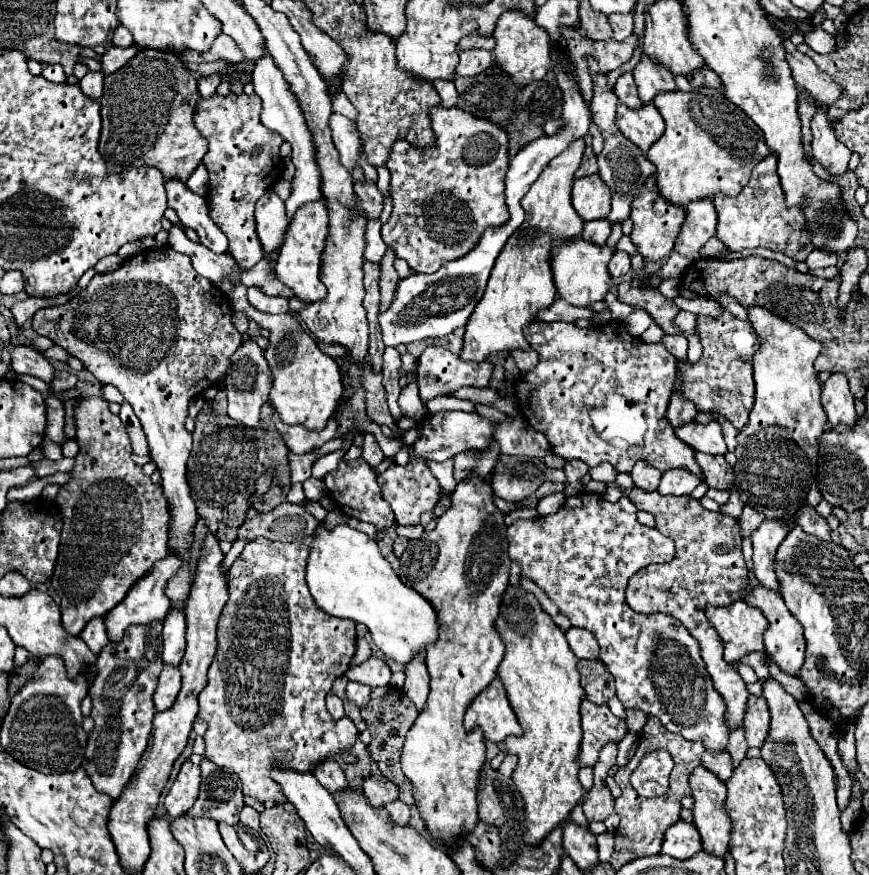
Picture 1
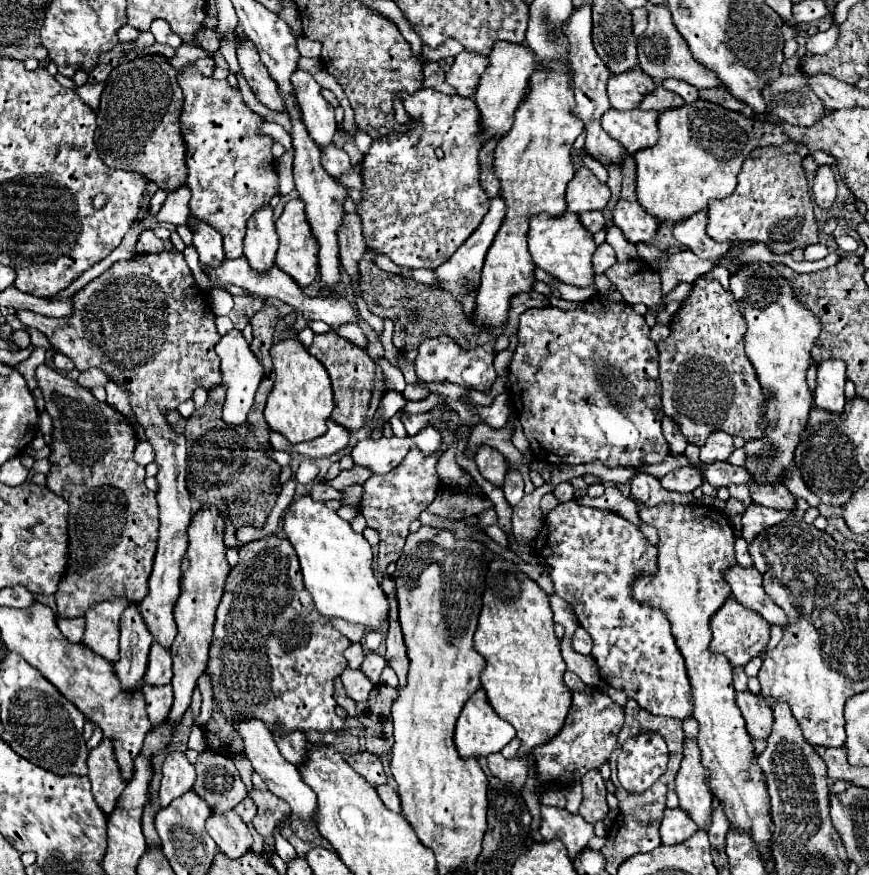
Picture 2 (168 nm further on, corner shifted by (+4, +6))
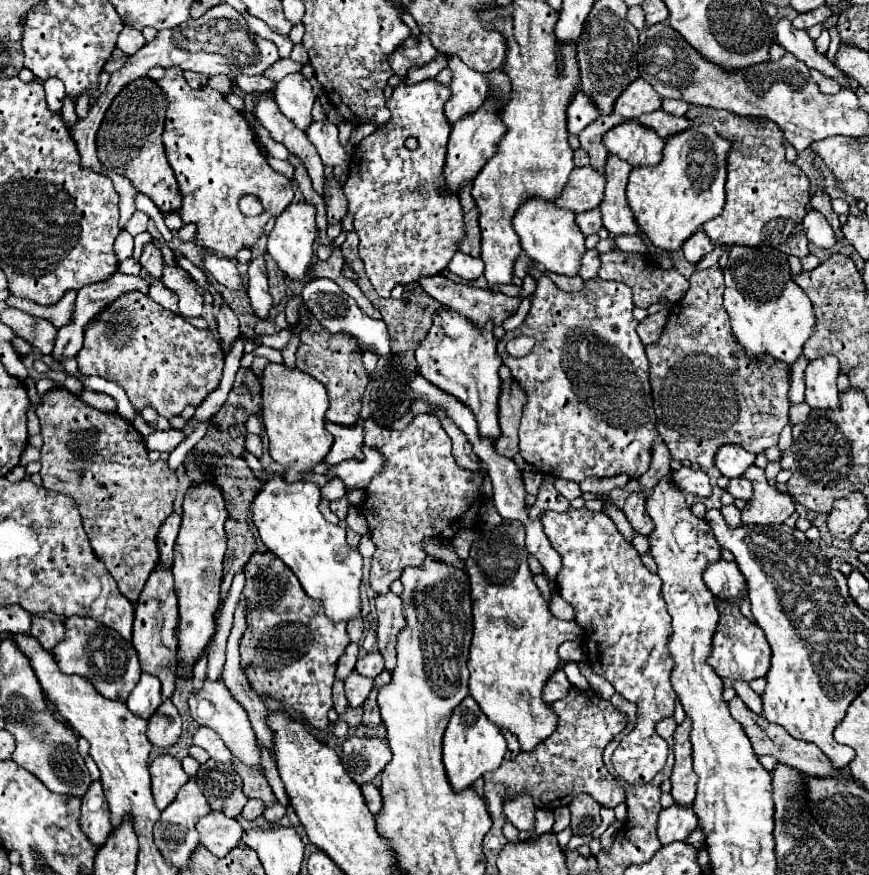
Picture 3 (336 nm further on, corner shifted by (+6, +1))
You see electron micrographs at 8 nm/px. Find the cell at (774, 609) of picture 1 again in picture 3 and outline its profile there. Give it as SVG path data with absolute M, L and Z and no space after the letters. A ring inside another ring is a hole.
M717 560L711 566L707 566L703 574L703 582L717 598L735 604L741 602L741 594L747 590L745 578L741 576L737 564L725 560Z

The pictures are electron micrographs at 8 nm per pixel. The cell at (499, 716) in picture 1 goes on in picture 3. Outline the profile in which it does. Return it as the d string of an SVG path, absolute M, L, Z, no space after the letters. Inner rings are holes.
M465 696L459 706L455 706L447 730L443 734L443 764L453 792L463 792L475 784L485 772L497 770L503 762L507 742L501 736L499 728L481 712L477 702L471 696Z

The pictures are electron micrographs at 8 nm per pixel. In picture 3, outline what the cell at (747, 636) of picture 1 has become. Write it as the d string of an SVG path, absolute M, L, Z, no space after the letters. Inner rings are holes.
M717 600L719 610L719 624L713 638L713 654L709 656L709 666L723 678L723 680L745 680L751 682L761 678L769 672L771 666L771 648L761 632L761 628L745 618L739 612L739 606L727 600Z

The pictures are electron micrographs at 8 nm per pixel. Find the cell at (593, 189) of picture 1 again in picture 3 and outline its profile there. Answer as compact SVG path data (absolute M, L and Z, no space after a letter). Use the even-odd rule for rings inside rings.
M593 166L575 168L569 176L565 190L555 198L555 204L561 208L571 208L575 214L593 210L601 204L605 190L605 176L603 172L595 170Z

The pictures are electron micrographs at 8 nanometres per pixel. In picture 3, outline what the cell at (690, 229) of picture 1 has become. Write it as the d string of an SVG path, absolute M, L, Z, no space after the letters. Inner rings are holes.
M697 230L685 244L683 244L683 254L691 264L699 264L703 256L713 252L715 244L709 240L709 236L703 230Z

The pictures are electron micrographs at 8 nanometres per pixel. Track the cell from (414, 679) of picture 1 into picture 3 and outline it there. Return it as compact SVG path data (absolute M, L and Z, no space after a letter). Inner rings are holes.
M387 592L375 598L375 608L377 608L377 624L379 624L377 626L377 650L381 652L385 660L385 668L391 672L395 668L397 634L405 628L401 598L395 596L393 592Z

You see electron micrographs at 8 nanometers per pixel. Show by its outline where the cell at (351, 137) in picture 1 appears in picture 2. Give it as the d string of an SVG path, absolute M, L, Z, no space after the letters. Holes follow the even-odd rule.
M301 71L293 75L291 83L295 85L297 101L303 111L303 121L307 125L307 131L319 145L331 145L335 133L339 131L339 125L335 121L333 107L321 97L319 83L307 73Z

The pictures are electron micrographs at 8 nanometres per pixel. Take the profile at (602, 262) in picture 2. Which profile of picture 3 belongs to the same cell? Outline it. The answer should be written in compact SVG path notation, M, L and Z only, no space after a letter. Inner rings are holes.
M587 250L583 254L583 260L581 260L581 270L579 270L579 276L583 280L589 280L589 278L595 278L597 272L599 272L599 252L597 250Z

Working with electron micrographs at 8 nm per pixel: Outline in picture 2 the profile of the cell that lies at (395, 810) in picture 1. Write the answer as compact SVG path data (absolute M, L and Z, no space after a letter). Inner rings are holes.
M379 785L377 787L377 795L381 797L381 801L385 803L385 807L393 813L401 813L401 801L399 801L399 793L389 787L389 785Z

